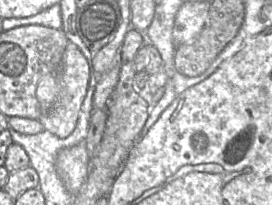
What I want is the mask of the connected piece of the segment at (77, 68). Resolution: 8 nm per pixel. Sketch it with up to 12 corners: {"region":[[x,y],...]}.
{"region":[[69,42],[58,72],[36,95],[38,120],[61,139],[74,131],[87,93],[89,65]]}

